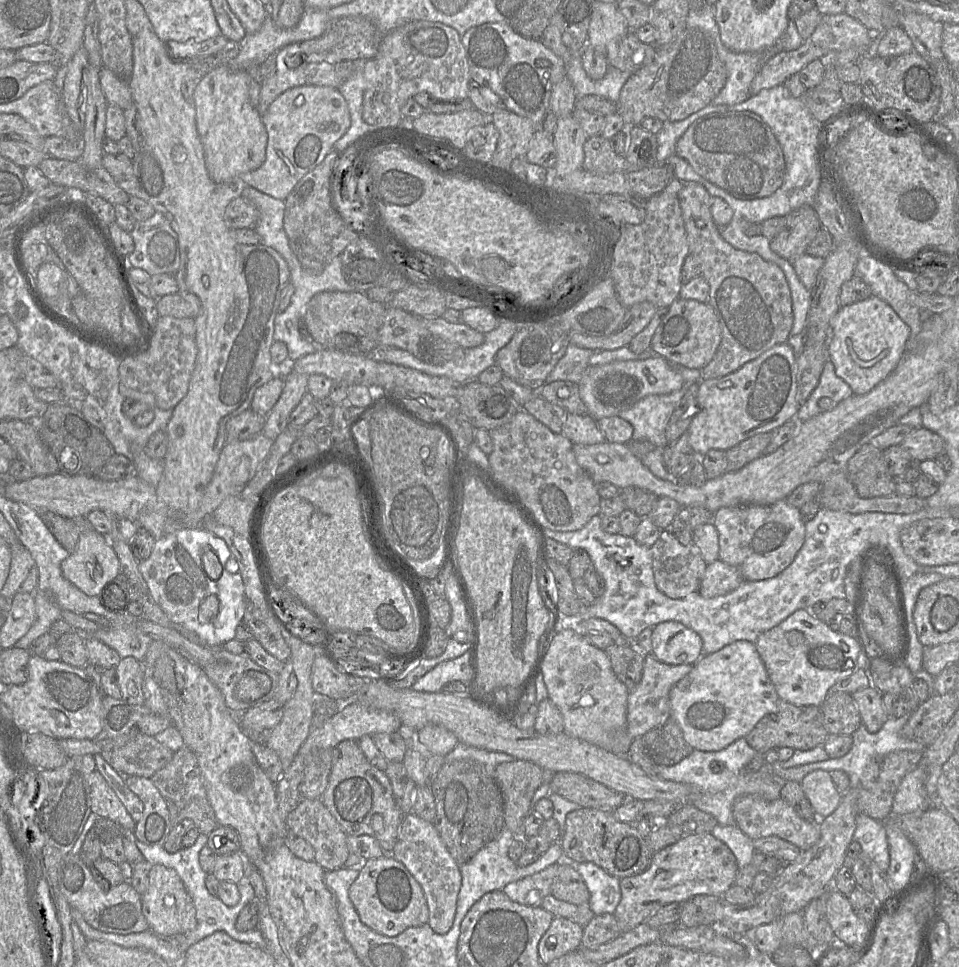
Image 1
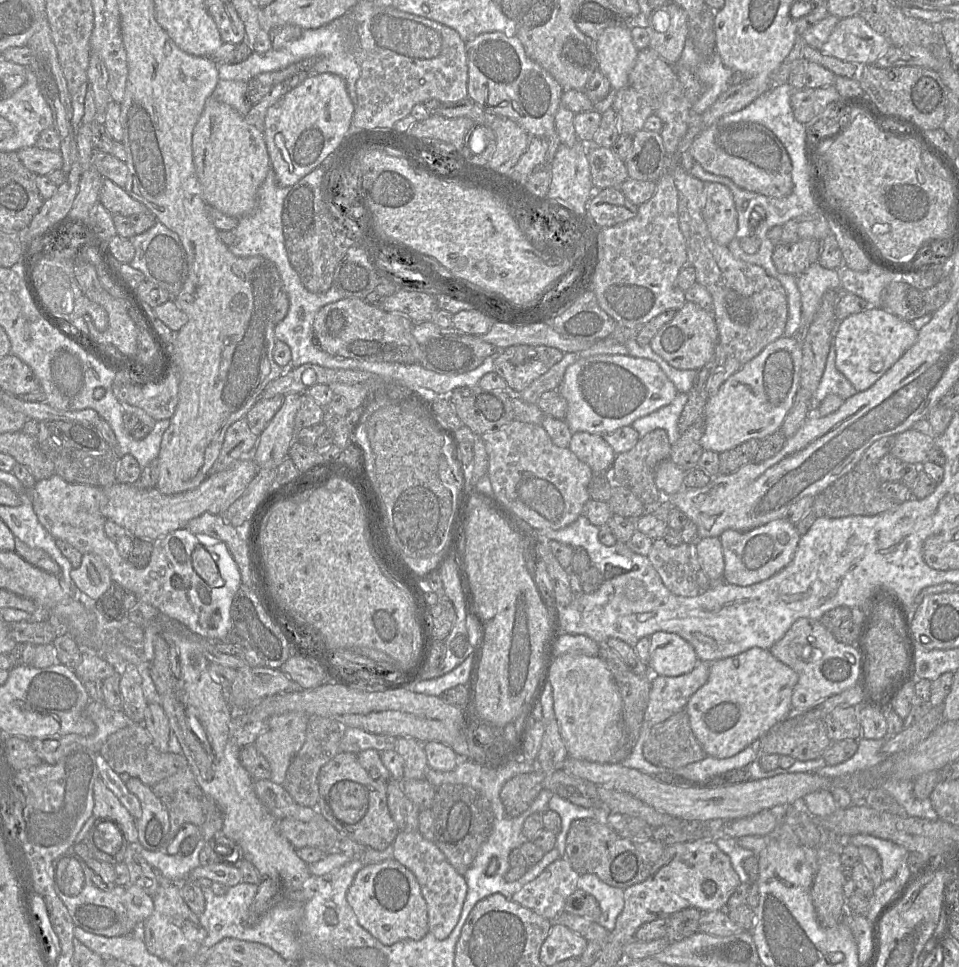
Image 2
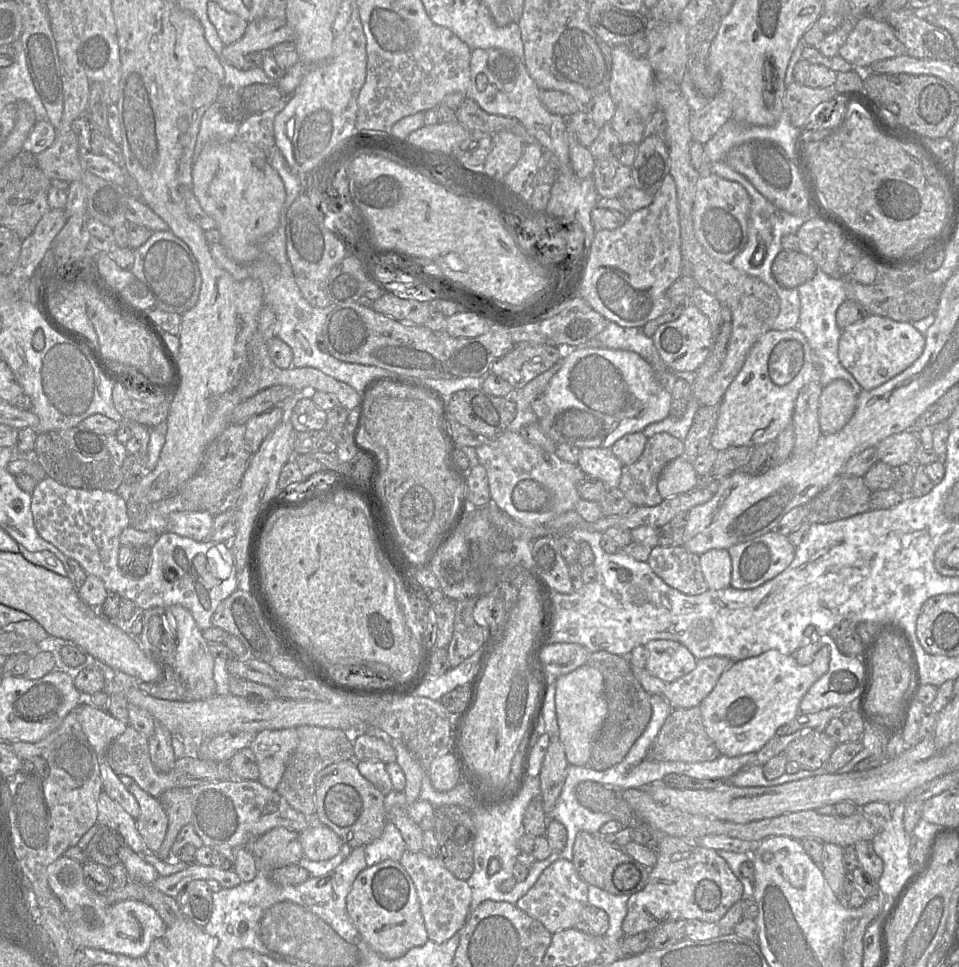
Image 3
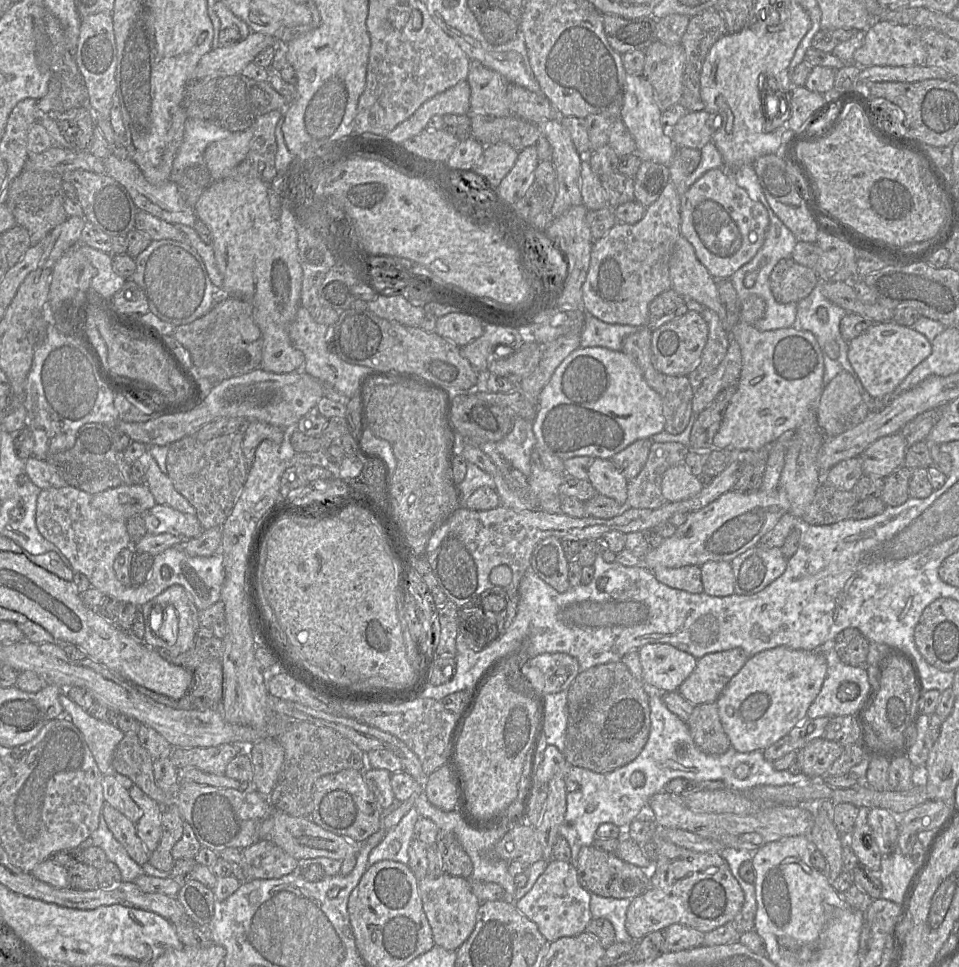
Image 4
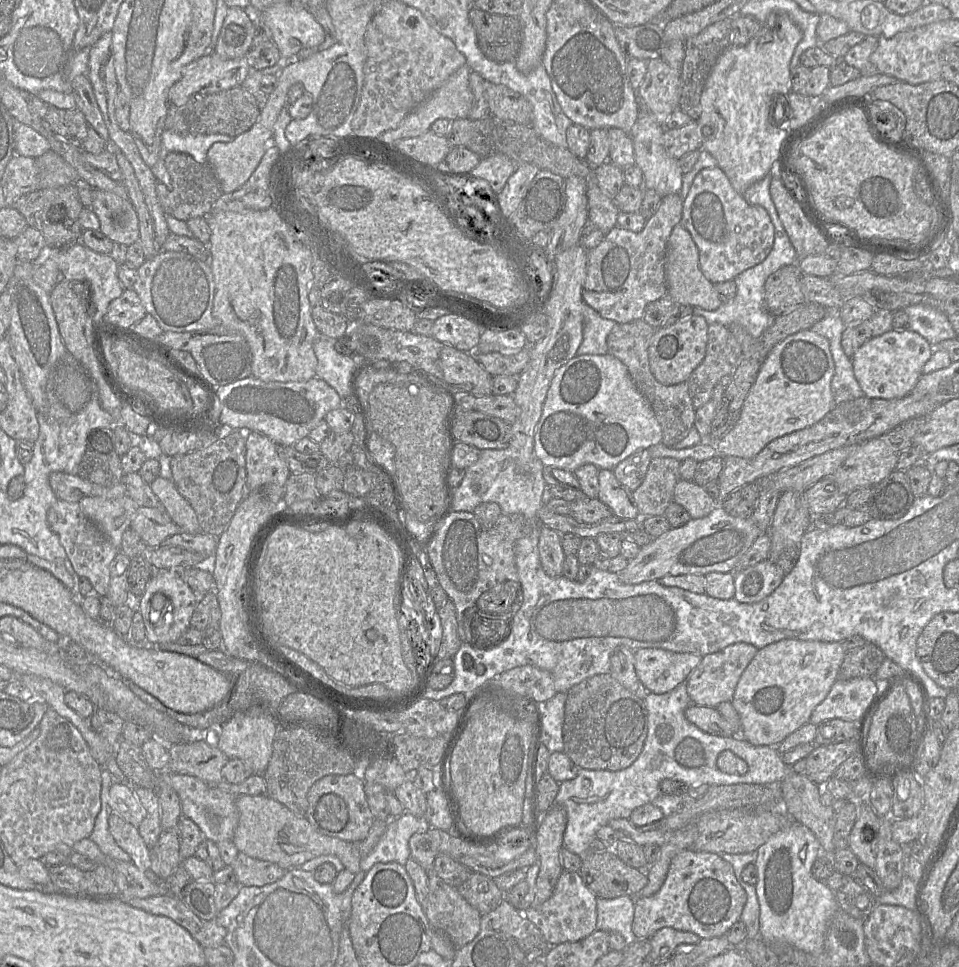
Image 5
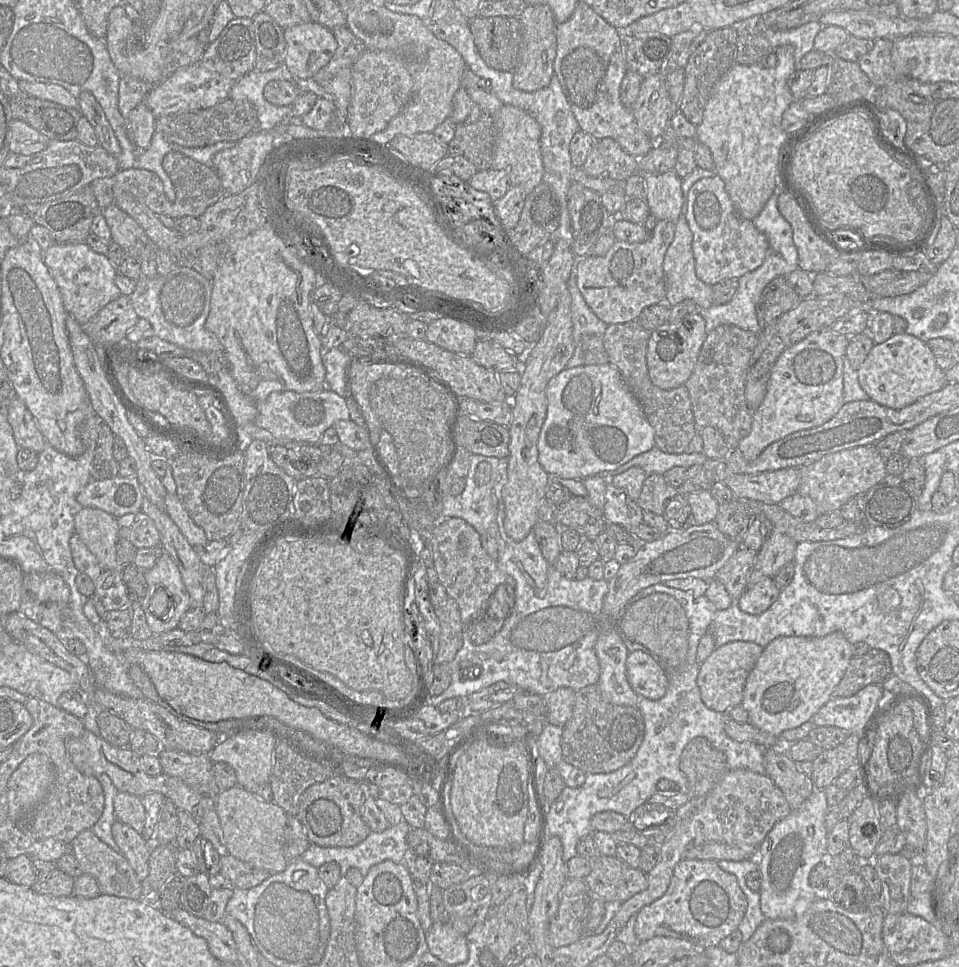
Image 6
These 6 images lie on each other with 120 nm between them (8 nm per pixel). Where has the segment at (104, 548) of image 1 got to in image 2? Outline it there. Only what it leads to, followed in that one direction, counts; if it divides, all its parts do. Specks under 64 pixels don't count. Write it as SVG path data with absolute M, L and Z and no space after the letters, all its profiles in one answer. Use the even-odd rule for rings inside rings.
M83 554L81 565L72 569L71 578L80 591L94 600L99 599L113 583L110 570L94 554Z

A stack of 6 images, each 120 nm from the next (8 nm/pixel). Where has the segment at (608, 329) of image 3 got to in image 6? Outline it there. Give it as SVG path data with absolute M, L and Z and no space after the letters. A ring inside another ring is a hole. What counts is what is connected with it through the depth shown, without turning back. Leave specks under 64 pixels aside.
M576 263L572 268L568 280L568 290L571 295L570 312L573 322L573 340L575 351L566 367L576 367L584 365L583 351L581 349L581 339L585 335L603 336L608 324L602 321L587 305L576 282Z

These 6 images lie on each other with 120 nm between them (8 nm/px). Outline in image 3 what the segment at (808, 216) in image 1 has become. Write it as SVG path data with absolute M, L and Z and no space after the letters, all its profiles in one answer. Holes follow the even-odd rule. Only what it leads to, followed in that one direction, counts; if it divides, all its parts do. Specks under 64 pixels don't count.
M782 250L772 263L771 273L780 286L792 289L811 280L817 268L814 260L806 254Z

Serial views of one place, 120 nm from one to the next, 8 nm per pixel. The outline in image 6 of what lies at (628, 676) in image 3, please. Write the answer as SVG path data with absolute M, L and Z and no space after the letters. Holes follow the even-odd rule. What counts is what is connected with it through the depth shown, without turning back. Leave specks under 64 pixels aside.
M598 684L576 691L572 717L563 727L562 757L586 774L613 772L628 764L644 738L645 724L638 706L614 705L606 701Z

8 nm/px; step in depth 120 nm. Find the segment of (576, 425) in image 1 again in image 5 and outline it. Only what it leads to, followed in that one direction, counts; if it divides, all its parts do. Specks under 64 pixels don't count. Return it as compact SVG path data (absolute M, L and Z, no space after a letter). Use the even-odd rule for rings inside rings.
M599 469L598 499L612 512L613 516L621 519L640 519L637 505L630 491L615 477L613 470Z

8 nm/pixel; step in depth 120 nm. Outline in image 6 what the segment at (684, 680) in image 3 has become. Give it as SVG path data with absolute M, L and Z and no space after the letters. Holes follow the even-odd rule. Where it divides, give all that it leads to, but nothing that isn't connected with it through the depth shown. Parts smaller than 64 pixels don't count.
M733 641L716 647L700 664L697 685L703 703L714 711L727 713L736 705L741 705L746 680L763 652L763 647L751 641Z

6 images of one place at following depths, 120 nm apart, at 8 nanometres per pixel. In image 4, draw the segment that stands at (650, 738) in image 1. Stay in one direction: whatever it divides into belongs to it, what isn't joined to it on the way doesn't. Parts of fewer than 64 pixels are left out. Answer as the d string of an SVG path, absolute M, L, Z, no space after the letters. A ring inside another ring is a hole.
M716 702L696 705L686 723L695 744L703 752L720 755L731 746Z

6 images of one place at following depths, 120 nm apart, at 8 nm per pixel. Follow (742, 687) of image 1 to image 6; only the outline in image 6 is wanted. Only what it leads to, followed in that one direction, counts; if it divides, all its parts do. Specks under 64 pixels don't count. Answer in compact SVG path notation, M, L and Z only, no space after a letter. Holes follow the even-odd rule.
M839 632L823 637L780 636L772 640L744 686L741 706L748 712L748 723L780 737L783 731L809 721L832 698L853 657L851 646Z

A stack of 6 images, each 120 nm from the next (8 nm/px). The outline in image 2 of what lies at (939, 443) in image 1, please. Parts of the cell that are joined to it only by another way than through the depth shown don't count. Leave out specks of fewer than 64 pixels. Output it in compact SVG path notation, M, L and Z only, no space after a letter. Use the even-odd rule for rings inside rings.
M909 429L895 436L895 444L890 453L903 463L921 465L934 446L934 436Z

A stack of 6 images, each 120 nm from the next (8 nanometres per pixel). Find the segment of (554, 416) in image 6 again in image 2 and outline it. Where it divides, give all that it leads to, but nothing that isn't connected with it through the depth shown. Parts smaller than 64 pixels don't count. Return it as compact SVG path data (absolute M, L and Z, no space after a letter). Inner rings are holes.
M629 355L580 358L566 369L557 390L568 403L564 420L571 432L597 435L631 426L638 418L670 404L679 393L656 362Z

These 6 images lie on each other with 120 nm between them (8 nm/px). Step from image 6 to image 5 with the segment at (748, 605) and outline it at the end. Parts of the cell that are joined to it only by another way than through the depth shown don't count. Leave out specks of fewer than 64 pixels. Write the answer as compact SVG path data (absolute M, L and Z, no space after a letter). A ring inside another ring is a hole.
M769 559L734 572L734 598L742 603L755 603L771 594L782 582L784 574Z

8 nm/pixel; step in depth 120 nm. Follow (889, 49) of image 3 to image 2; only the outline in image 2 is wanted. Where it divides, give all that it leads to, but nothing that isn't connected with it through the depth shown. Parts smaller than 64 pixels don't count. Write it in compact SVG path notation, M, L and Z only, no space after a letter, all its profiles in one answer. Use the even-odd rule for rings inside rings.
M859 15L840 19L827 42L819 50L822 54L858 65L875 64L891 44Z

